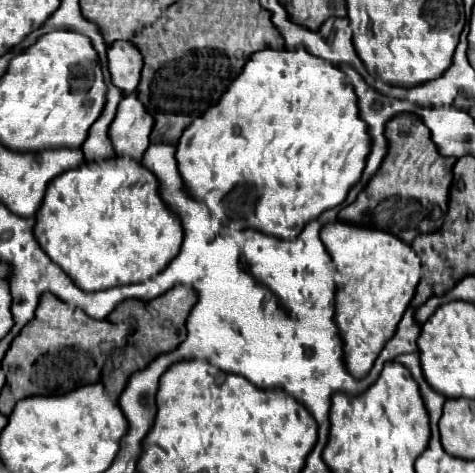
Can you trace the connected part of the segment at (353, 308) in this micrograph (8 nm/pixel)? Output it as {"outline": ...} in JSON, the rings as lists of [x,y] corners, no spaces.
{"outline":[[[339,221],[321,229],[321,241],[337,271],[333,321],[343,341],[345,367],[355,379],[363,379],[413,299],[421,277],[419,257],[409,245],[385,231],[359,229]]]}

